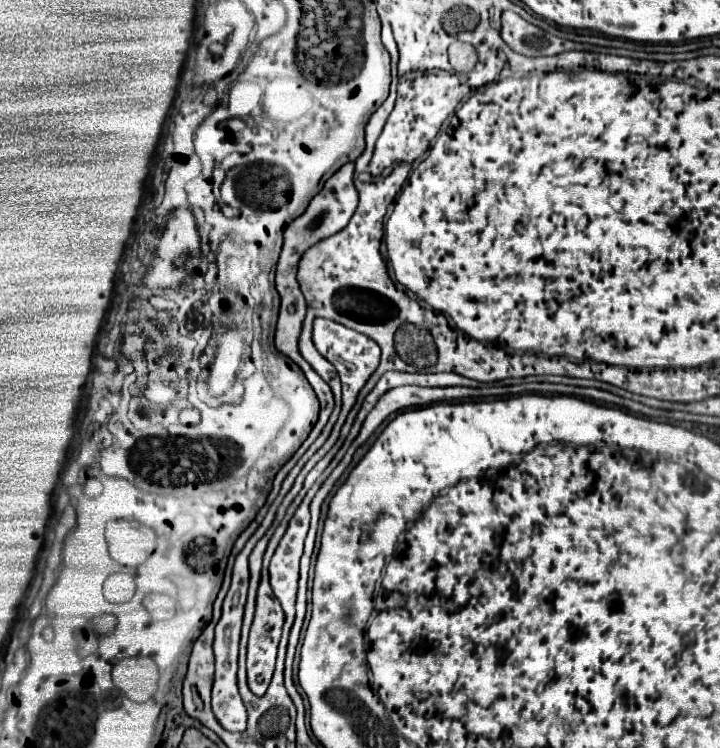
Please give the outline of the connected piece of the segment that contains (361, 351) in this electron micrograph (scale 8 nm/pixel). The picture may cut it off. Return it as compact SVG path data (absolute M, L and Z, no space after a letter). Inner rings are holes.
M316 319L314 321L312 339L314 339L314 345L316 345L318 353L324 355L336 367L336 371L340 375L340 381L342 381L342 411L340 411L340 417L338 417L338 423L336 423L336 429L334 429L334 435L336 435L338 429L344 425L344 421L348 417L348 411L356 403L356 397L358 397L360 389L370 379L370 375L376 371L376 367L380 363L380 347L372 339L368 339L366 335L362 335L358 331L352 331L352 329L348 329L340 323L330 321L330 319Z

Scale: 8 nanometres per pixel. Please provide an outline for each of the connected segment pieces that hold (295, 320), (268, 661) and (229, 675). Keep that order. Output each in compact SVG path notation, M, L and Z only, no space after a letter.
M346 163L342 165L322 187L322 191L310 201L308 209L300 215L300 219L292 221L286 231L284 231L284 247L282 247L282 253L280 253L280 261L278 261L278 269L276 269L276 289L280 293L280 297L284 297L284 355L290 357L306 375L308 383L312 385L312 389L316 391L318 399L320 399L320 417L318 417L318 423L314 425L312 433L308 439L316 439L322 431L322 427L326 425L328 417L330 417L330 407L332 407L332 391L330 387L322 381L322 377L308 365L308 361L300 355L298 351L298 337L300 337L300 331L302 331L302 323L304 323L304 317L306 317L306 301L304 301L304 295L298 287L298 281L296 281L296 265L302 257L302 253L314 245L314 241L322 241L324 237L328 235L334 235L338 233L340 229L344 229L350 221L350 217L354 215L356 211L356 205L358 205L358 191L352 183L352 175L354 175L354 163Z
M268 563L262 569L262 581L258 587L258 597L256 597L256 615L254 623L250 629L250 639L248 639L248 687L256 697L262 697L268 689L268 683L272 679L276 658L278 643L280 643L280 633L284 625L284 611L280 603L276 601L270 583L268 583Z
M220 639L220 653L216 653L216 677L212 687L212 711L226 731L246 729L246 707L236 685L238 643Z

